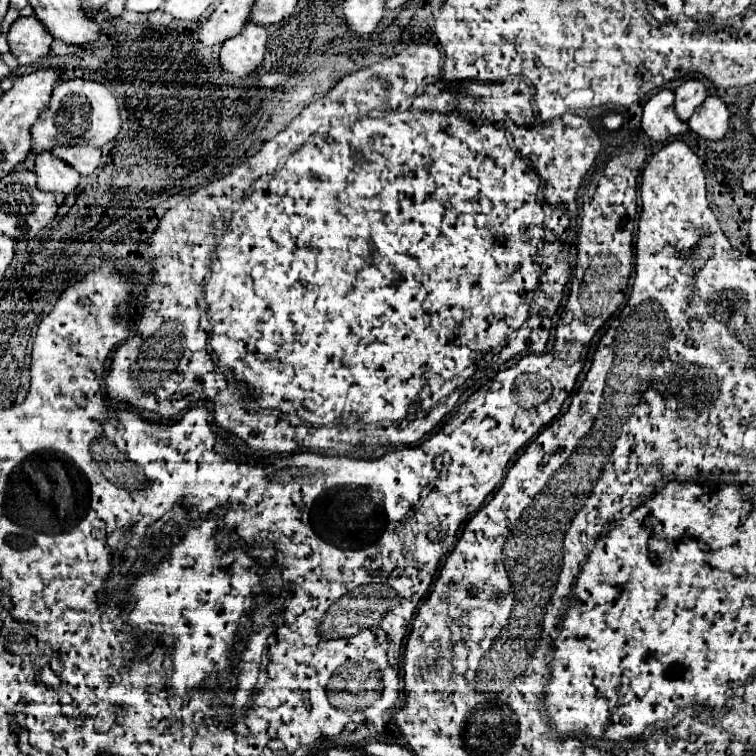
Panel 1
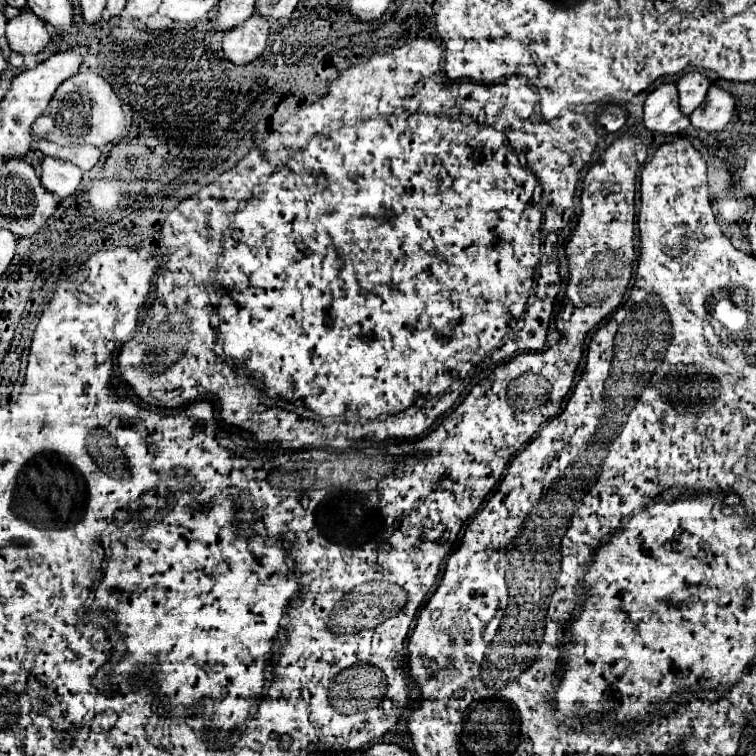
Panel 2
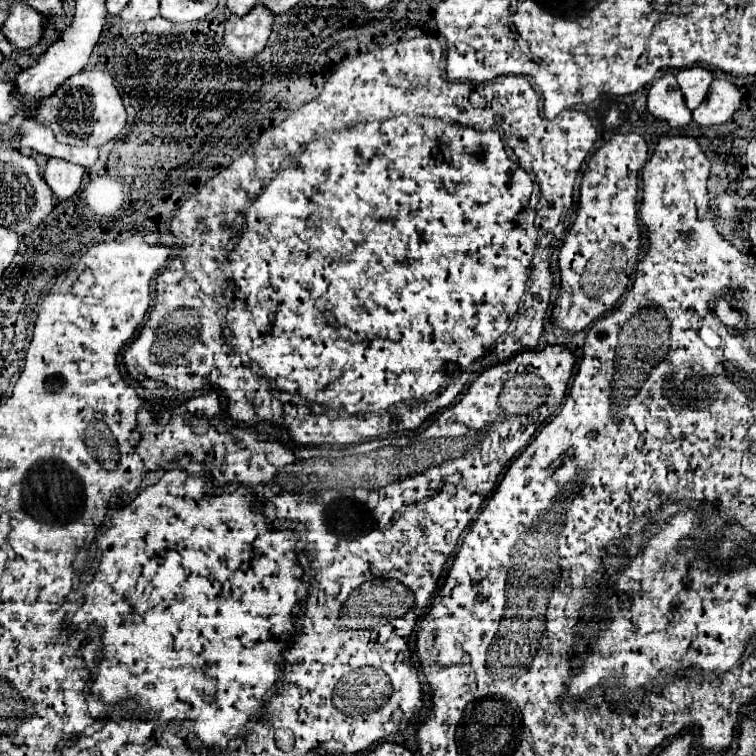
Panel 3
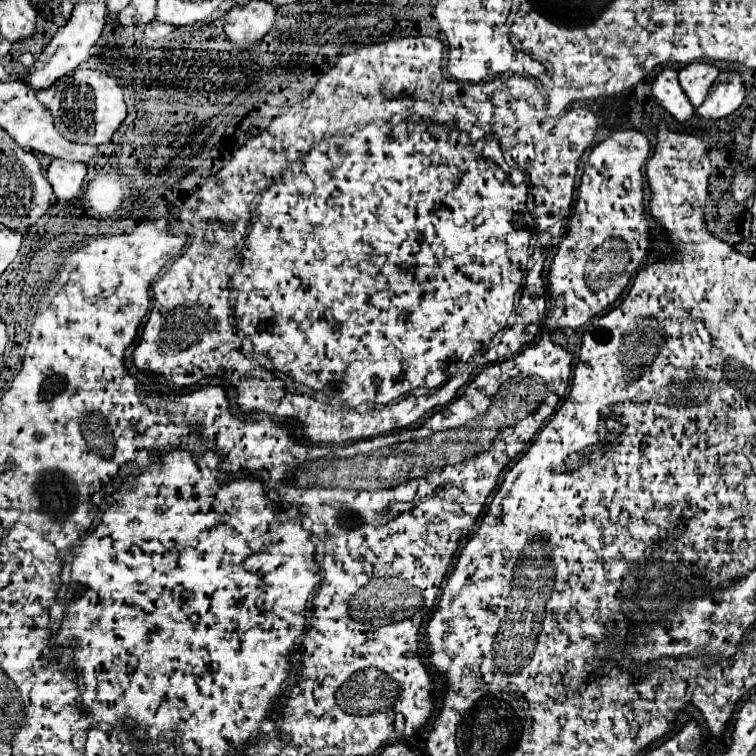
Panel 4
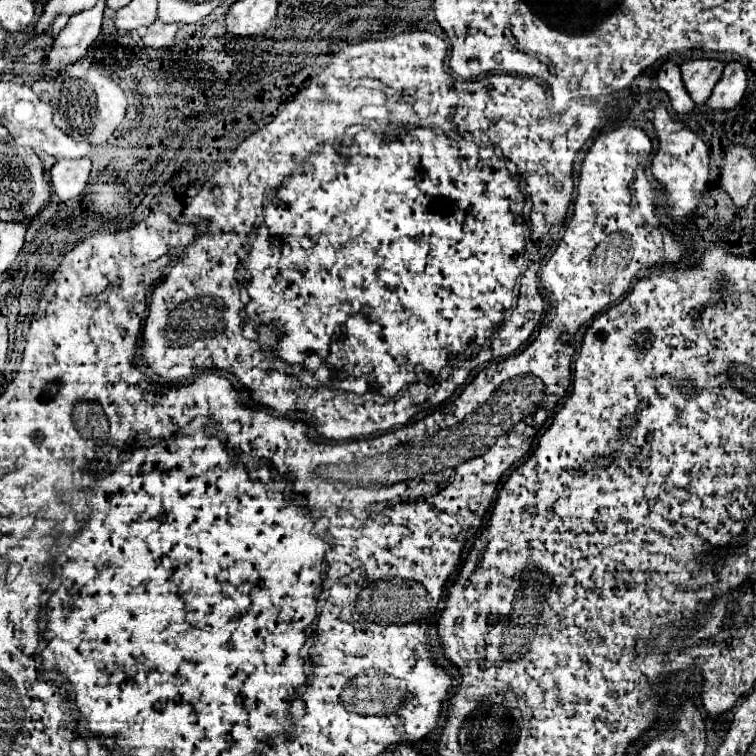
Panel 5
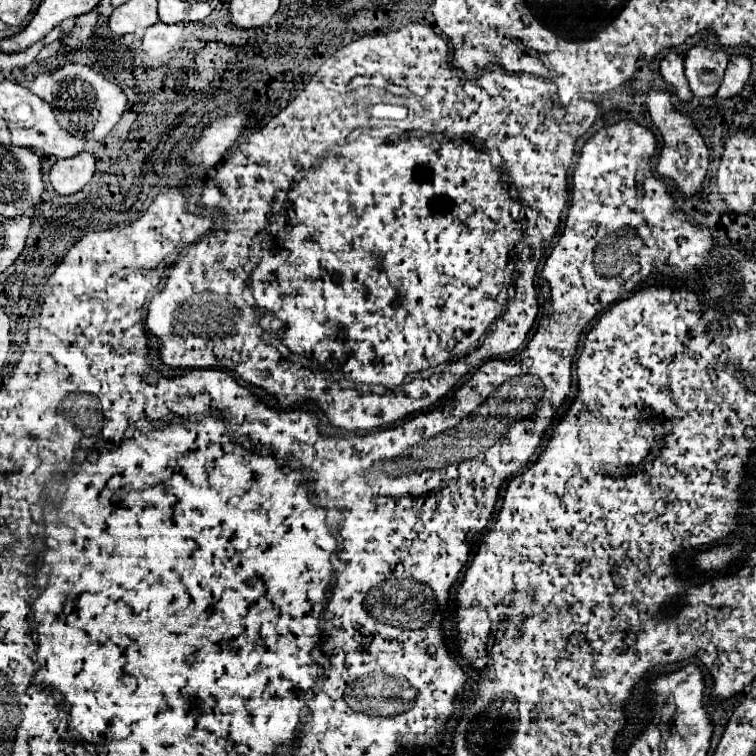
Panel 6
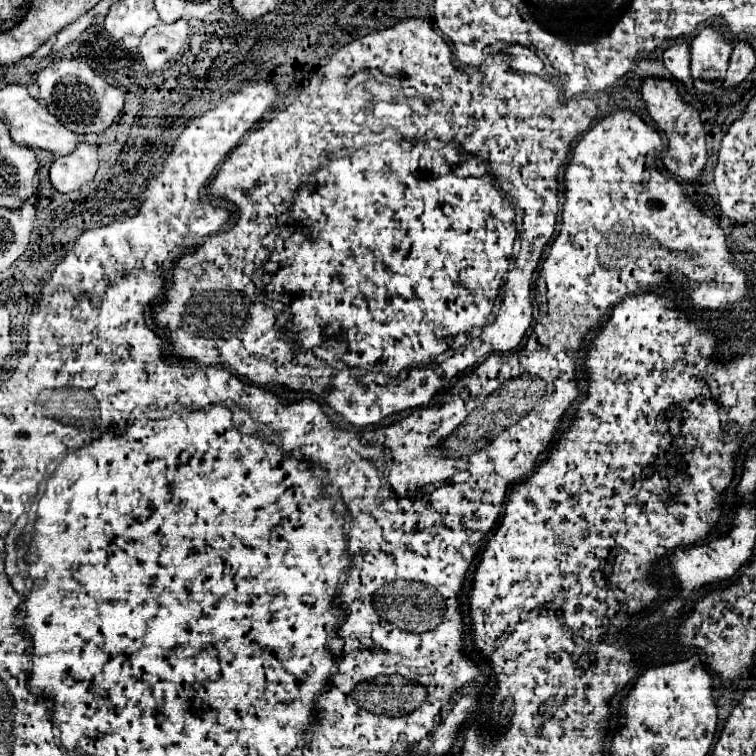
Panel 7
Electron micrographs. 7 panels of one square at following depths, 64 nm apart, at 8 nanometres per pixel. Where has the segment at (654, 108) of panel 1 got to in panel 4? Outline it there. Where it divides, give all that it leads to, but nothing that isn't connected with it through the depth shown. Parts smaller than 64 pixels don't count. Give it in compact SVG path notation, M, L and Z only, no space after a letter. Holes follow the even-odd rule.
M662 70L656 80L652 82L652 98L654 102L664 108L676 122L686 122L692 118L694 108L688 104L688 98L684 96L684 90L678 84L676 70Z

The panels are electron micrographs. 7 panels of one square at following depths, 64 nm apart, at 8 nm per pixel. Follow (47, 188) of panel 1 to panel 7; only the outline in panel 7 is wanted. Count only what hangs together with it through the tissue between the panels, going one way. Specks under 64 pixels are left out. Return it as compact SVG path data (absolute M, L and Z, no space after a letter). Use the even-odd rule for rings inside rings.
M80 142L78 148L62 158L56 158L50 168L50 182L58 192L74 192L88 184L98 170L98 148Z

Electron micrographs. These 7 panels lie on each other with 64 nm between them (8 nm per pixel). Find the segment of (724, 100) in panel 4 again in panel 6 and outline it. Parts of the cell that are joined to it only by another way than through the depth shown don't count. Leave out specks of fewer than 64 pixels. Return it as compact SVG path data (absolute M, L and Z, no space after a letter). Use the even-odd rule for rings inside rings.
M740 54L740 56L730 56L728 60L728 68L724 74L724 80L716 92L718 98L734 98L740 94L740 90L744 88L748 76L750 76L750 58Z

